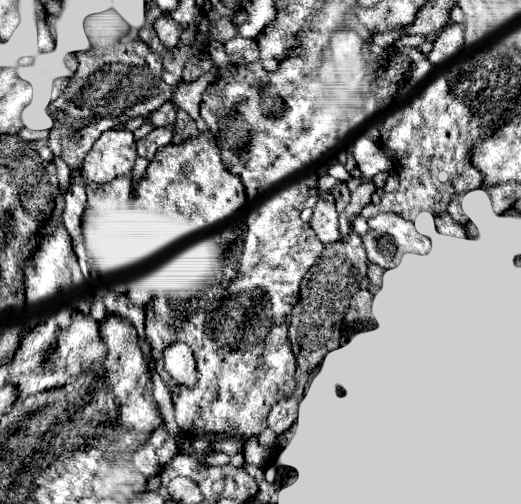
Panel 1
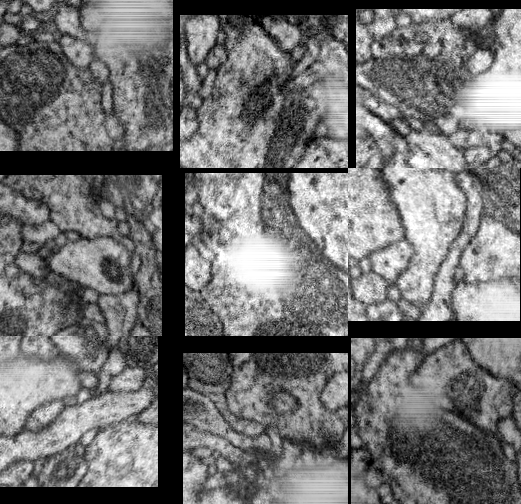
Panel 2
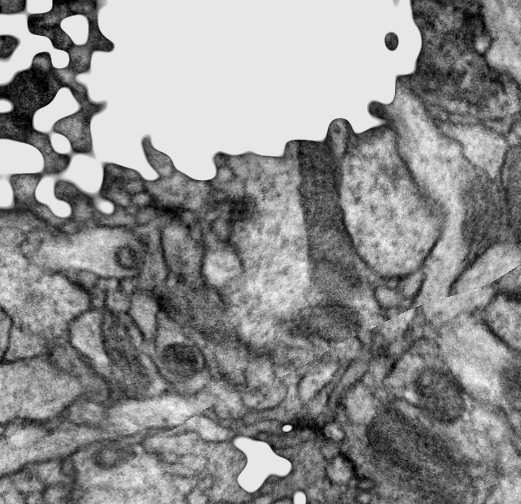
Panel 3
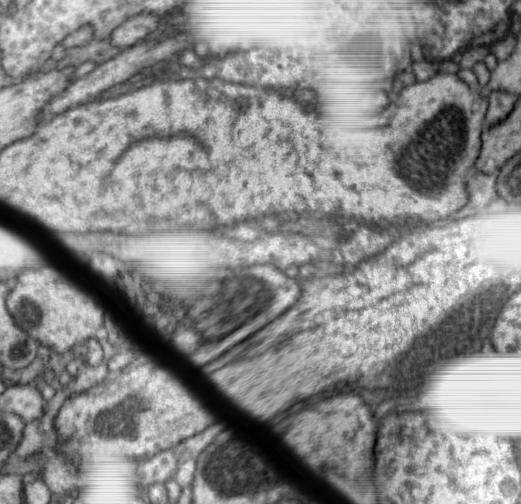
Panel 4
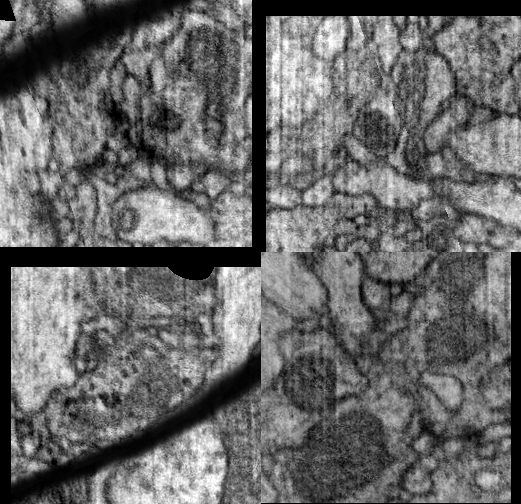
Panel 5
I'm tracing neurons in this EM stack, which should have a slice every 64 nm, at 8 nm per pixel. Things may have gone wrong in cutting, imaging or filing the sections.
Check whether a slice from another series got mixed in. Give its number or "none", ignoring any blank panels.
4

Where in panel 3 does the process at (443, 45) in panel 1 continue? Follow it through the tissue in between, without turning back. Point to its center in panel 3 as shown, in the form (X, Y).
(81, 53)

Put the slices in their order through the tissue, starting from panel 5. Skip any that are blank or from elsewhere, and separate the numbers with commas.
5, 3, 2, 1

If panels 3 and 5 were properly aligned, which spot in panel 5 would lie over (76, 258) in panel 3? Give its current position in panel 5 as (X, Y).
(167, 225)

